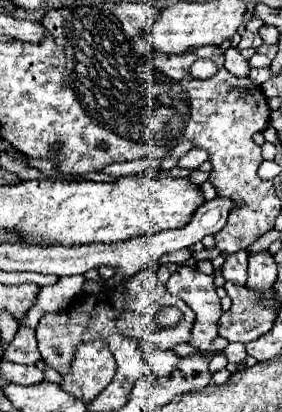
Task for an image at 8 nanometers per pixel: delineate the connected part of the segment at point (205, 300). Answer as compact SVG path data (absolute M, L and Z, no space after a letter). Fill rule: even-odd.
M184 264L178 268L178 272L174 272L170 276L166 288L172 292L172 296L182 298L188 304L188 308L192 308L196 314L196 322L192 326L192 338L188 340L188 344L192 344L198 352L208 352L208 354L214 352L212 340L218 336L218 318L222 316L220 298L218 298L216 288L214 288L214 276L206 276L206 274L198 272L196 266Z

